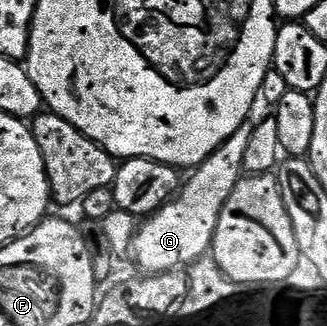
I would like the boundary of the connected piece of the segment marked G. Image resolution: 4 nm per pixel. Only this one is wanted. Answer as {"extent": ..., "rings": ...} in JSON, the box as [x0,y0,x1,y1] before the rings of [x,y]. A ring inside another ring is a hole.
{"extent":[131,125,252,275],"rings":[[[252,125],[240,126],[206,162],[190,173],[193,175],[180,187],[176,197],[140,223],[131,249],[146,275],[192,267],[193,262],[210,253],[223,204],[227,204],[231,192],[243,177],[252,136]]]}

